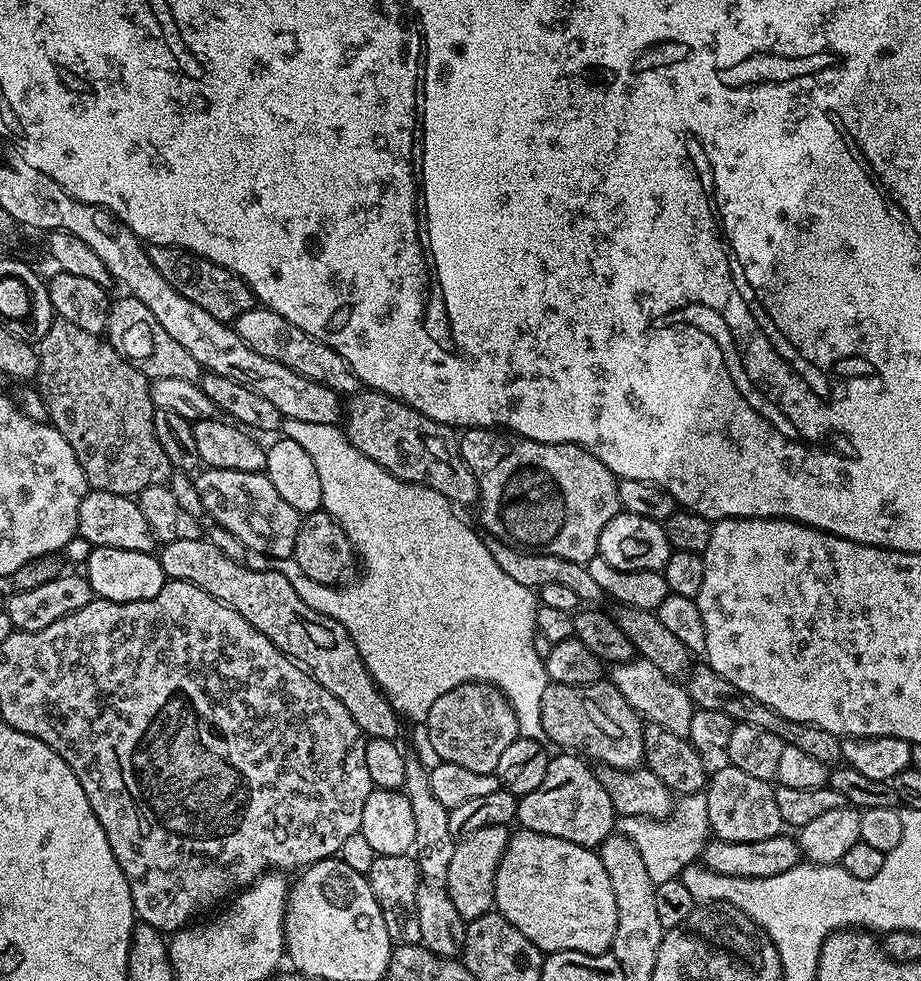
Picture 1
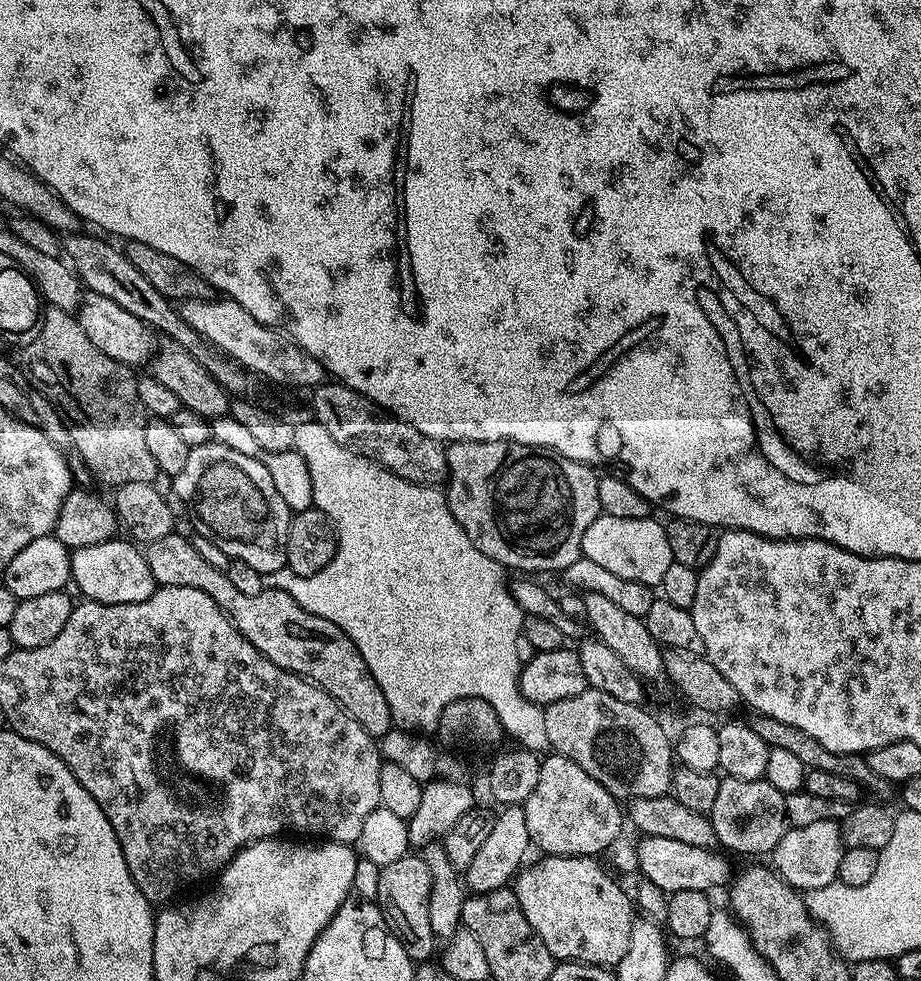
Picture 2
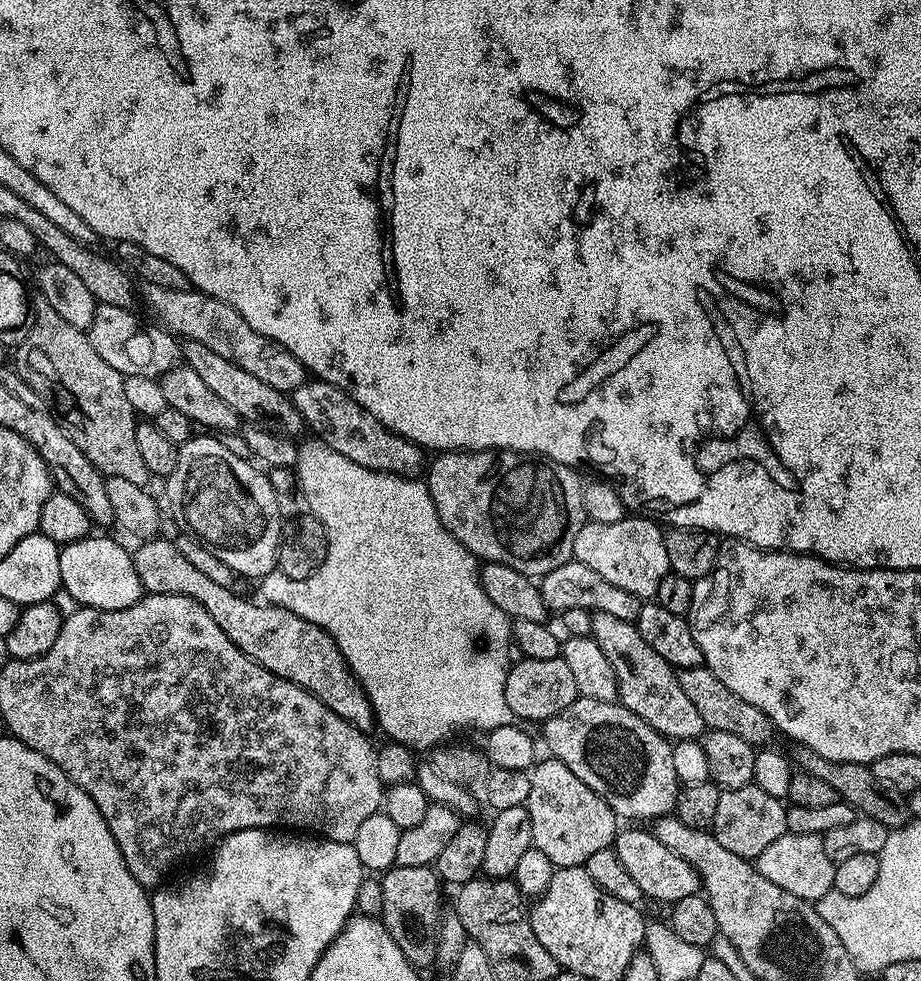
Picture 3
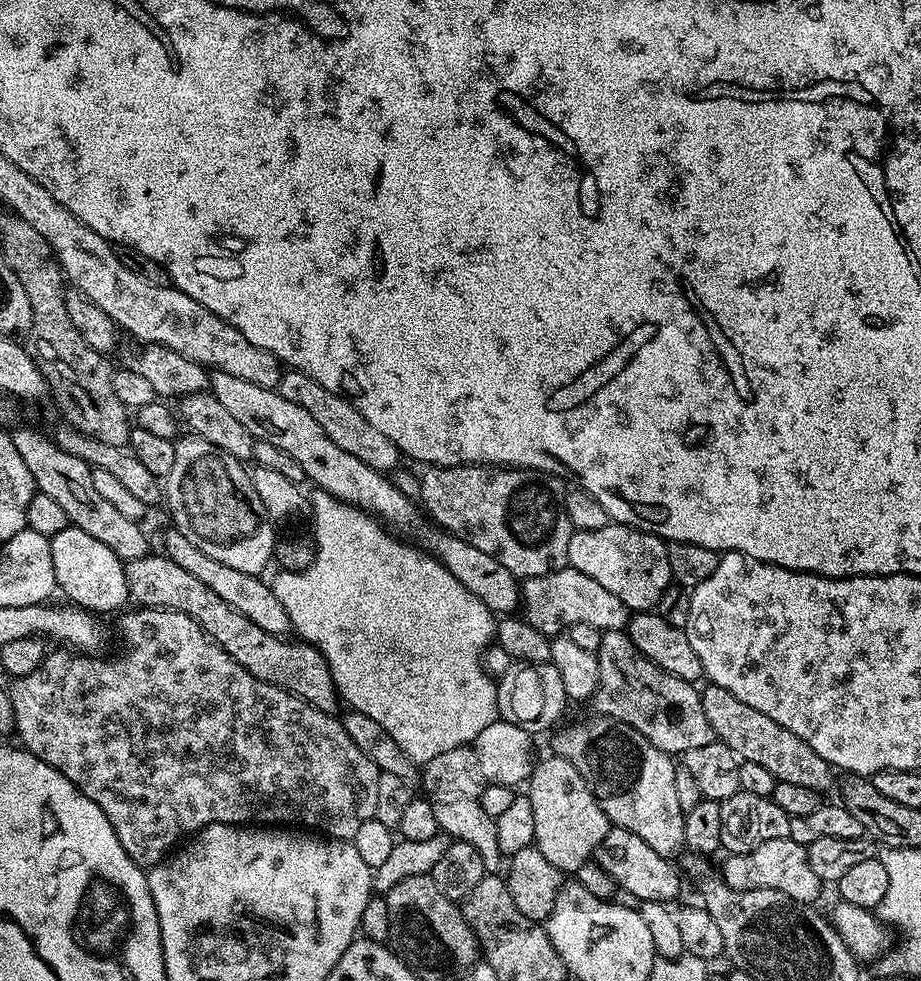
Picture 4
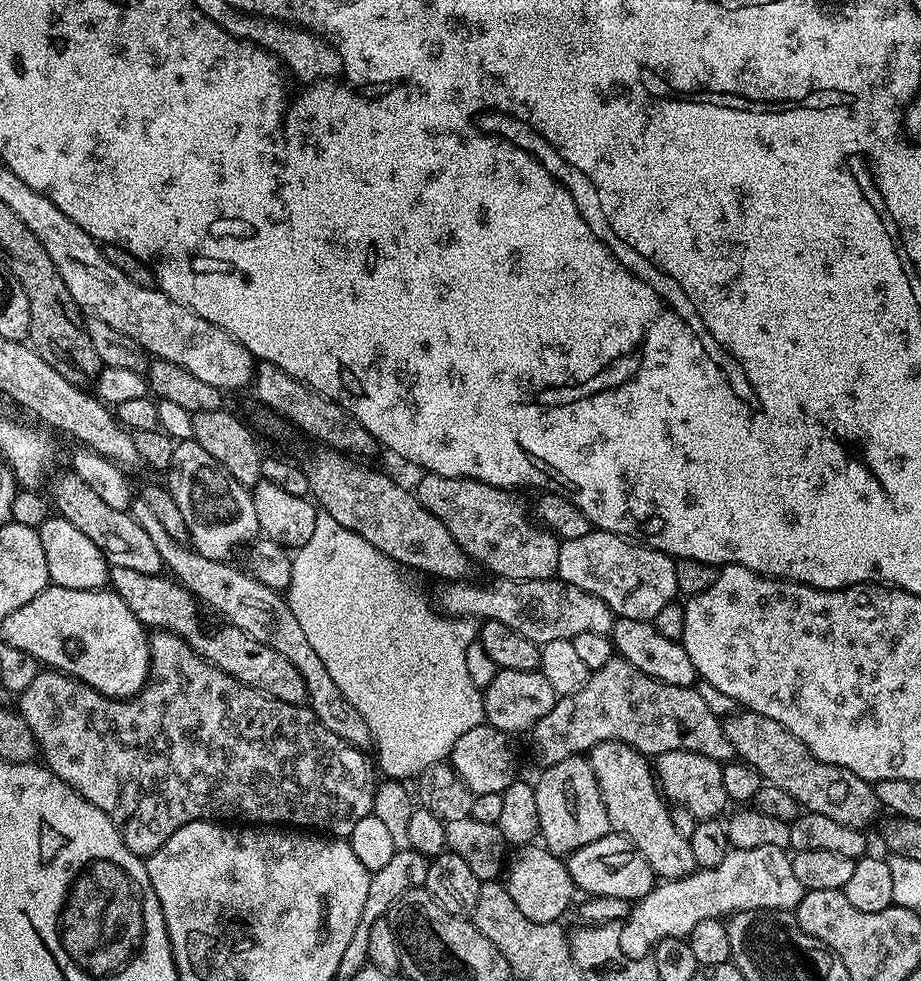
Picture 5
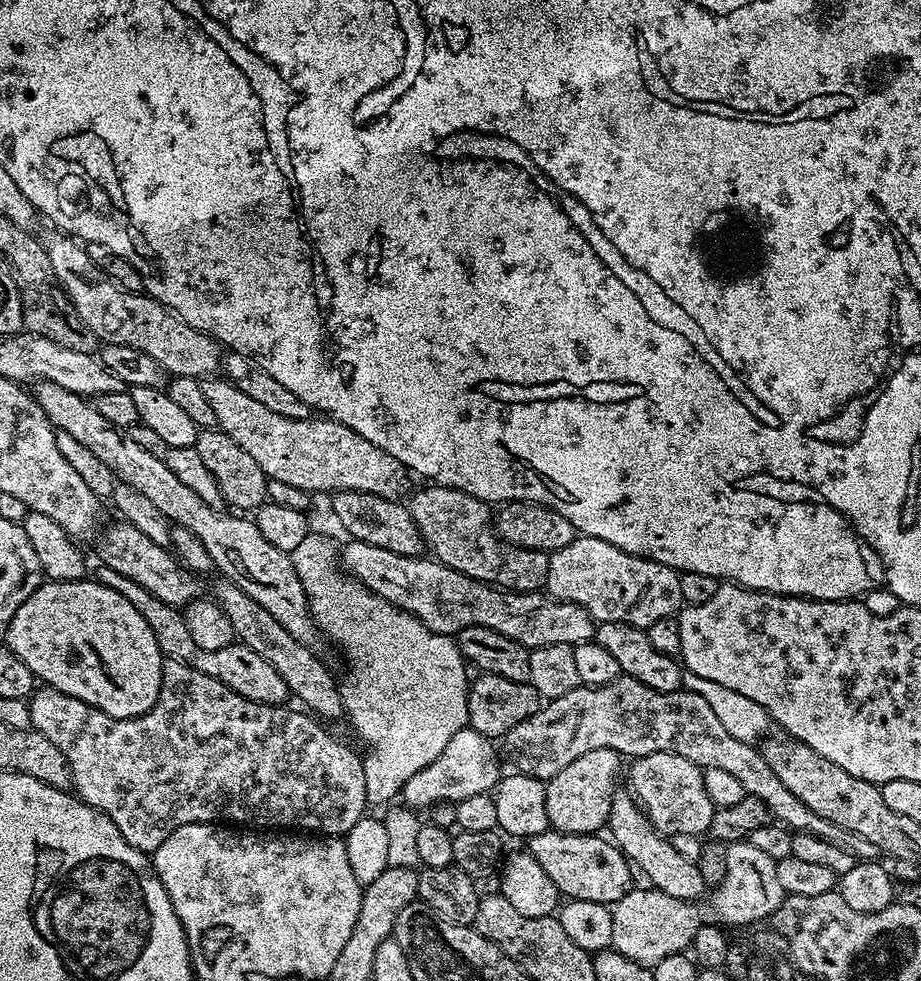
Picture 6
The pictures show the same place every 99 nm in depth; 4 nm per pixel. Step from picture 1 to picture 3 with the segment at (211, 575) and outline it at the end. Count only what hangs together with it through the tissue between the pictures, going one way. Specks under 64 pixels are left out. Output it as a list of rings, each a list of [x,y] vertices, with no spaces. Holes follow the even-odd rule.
[[[149,538],[137,543],[135,545],[137,548],[134,548],[132,552],[134,570],[138,570],[138,578],[145,593],[178,594],[206,606],[206,614],[210,614],[210,618],[214,618],[214,622],[218,622],[218,626],[222,626],[226,638],[230,638],[230,642],[234,642],[234,646],[238,646],[238,650],[245,652],[253,662],[270,670],[270,674],[278,674],[278,678],[286,678],[290,682],[302,686],[307,692],[317,696],[326,706],[330,706],[330,710],[334,710],[334,714],[338,714],[338,718],[350,722],[350,726],[354,726],[358,731],[368,734],[371,733],[371,728],[377,727],[376,716],[372,713],[372,707],[362,686],[356,681],[356,676],[350,670],[346,658],[342,658],[342,650],[338,650],[334,638],[330,638],[330,634],[326,634],[326,630],[322,630],[322,626],[314,626],[314,622],[306,622],[306,618],[298,618],[298,614],[280,608],[276,604],[267,602],[251,604],[250,601],[243,600],[236,590],[226,586],[218,586],[218,582],[206,578],[206,574],[202,574],[202,570],[198,570],[192,563],[186,562],[182,550],[178,550],[178,546],[171,539],[160,539]]]

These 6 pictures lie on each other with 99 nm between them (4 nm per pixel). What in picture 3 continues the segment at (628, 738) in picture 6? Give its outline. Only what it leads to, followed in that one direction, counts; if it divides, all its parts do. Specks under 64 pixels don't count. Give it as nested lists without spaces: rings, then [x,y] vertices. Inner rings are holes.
[[[592,613],[592,639],[598,642],[606,662],[616,675],[616,694],[619,703],[626,706],[642,722],[646,722],[658,734],[668,737],[669,741],[695,740],[705,735],[706,729],[702,722],[702,714],[694,710],[690,698],[680,685],[677,669],[657,654],[642,638],[635,623],[622,618],[614,618],[614,614]]]

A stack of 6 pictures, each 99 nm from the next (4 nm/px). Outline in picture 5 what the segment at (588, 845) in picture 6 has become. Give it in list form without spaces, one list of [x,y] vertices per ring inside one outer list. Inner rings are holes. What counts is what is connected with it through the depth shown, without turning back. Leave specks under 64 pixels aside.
[[[619,834],[603,836],[598,838],[598,842],[590,842],[590,846],[574,850],[567,856],[566,863],[575,887],[589,897],[605,896],[635,902],[646,898],[646,894],[650,894],[650,890],[658,883],[650,862],[646,862],[644,855]]]

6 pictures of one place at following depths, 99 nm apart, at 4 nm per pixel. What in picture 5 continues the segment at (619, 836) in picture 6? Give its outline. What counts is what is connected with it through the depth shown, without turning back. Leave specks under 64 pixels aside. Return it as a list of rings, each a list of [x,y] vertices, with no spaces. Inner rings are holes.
[[[607,740],[598,742],[586,758],[594,770],[594,778],[598,778],[598,790],[606,806],[609,825],[644,855],[657,877],[681,880],[697,871],[694,850],[690,850],[690,842],[674,827],[672,808],[660,791],[649,757],[626,742]]]

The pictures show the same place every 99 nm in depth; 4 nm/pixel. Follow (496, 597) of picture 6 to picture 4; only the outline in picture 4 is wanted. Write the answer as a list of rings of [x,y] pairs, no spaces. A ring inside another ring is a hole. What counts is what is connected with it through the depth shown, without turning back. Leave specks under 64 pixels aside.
[[[562,567],[557,572],[547,572],[541,576],[529,576],[520,584],[520,608],[522,609],[523,619],[534,626],[542,634],[554,637],[561,635],[570,626],[578,622],[587,622],[589,626],[594,626],[600,632],[618,632],[627,629],[630,609],[622,602],[622,598],[610,594],[610,590],[605,590],[601,584],[594,582],[594,578],[582,574],[578,570],[570,567]]]

